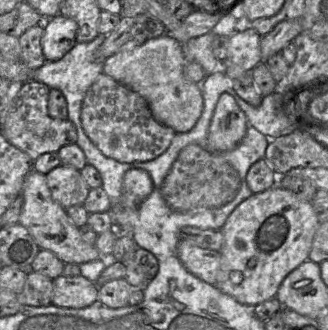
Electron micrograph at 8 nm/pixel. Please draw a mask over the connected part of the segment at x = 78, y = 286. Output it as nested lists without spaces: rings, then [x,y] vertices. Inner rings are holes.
[[[60,275],[53,280],[52,304],[65,308],[88,307],[98,300],[98,286],[82,275]]]

